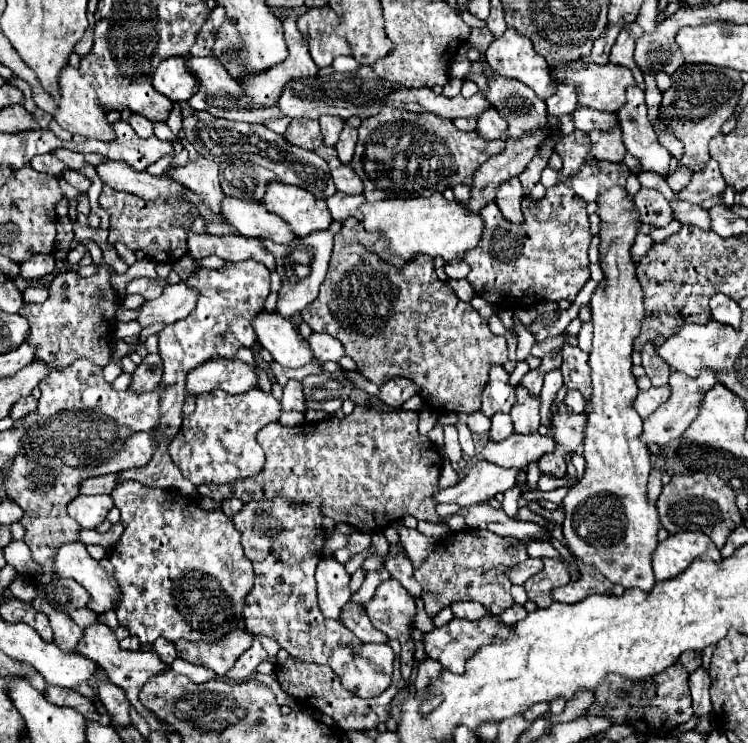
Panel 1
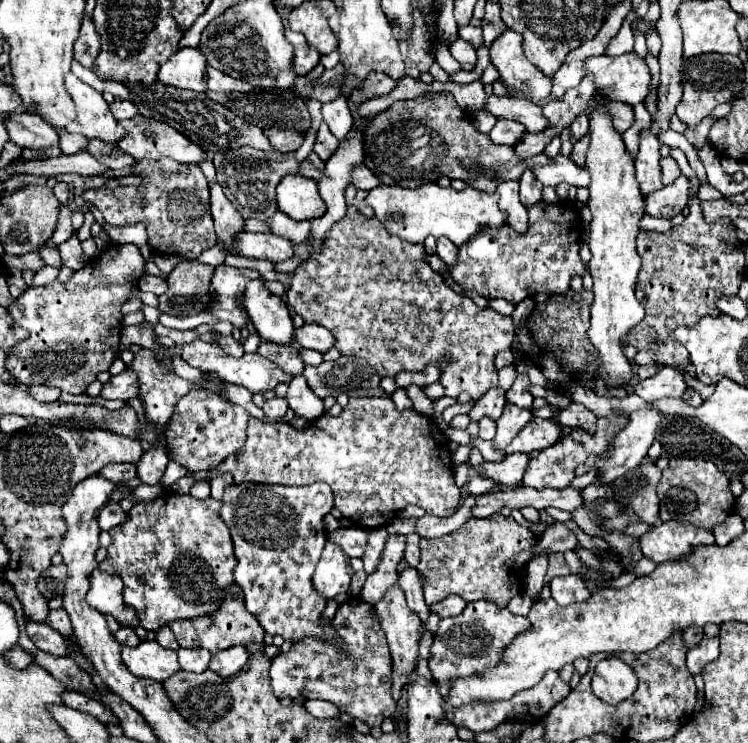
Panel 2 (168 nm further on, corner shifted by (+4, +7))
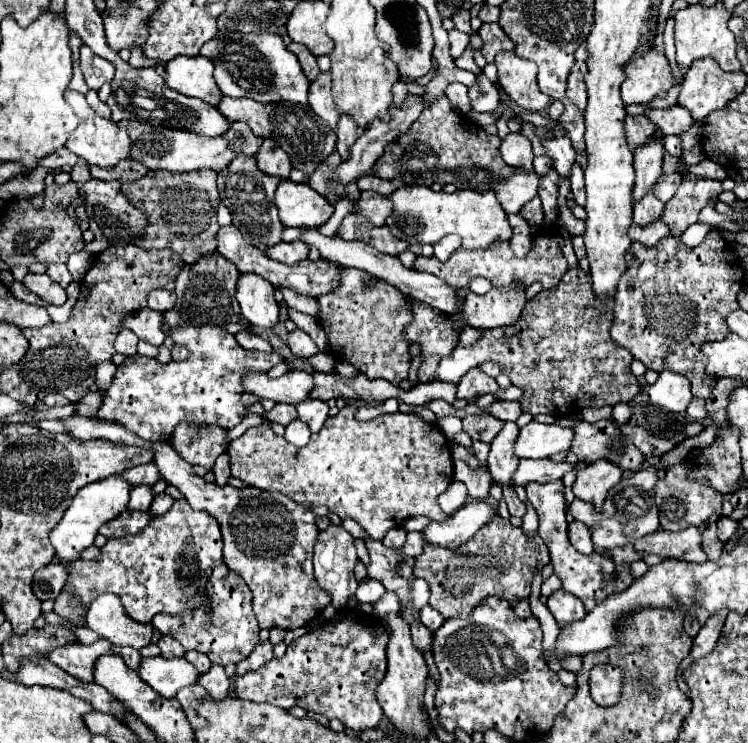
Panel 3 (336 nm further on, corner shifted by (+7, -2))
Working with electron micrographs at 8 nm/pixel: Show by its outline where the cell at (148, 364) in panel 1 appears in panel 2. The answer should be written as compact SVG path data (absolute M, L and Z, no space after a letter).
M127 366L121 374L113 376L101 390L103 398L119 398L119 400L133 400L139 394L139 378L137 374L131 370L131 366Z

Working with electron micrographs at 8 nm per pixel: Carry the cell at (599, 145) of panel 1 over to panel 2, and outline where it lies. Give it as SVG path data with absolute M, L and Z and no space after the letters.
M587 132L587 134L585 134L581 140L577 140L577 144L573 146L573 152L571 152L573 162L577 162L579 166L583 166L583 164L585 164L587 150L589 150L589 132Z

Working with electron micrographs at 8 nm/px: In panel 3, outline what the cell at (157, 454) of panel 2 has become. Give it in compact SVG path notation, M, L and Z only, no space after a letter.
M136 485L130 493L128 511L148 511L152 499L154 499L154 495L152 495L148 485Z

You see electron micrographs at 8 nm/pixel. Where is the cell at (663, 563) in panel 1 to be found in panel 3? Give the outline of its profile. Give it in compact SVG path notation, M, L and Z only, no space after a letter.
M688 527L678 533L658 529L656 533L650 533L644 539L638 539L634 543L634 547L636 547L636 551L646 551L646 553L662 555L662 557L702 563L708 557L702 551L700 541L702 541L702 535L700 535L700 529L696 529L696 527Z

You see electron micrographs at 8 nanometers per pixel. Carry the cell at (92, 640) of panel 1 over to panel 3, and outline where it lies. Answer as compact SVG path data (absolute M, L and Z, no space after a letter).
M150 657L144 659L138 671L140 679L146 681L154 691L162 697L176 697L176 691L188 685L198 683L198 669L188 663L184 657L164 659L164 657Z

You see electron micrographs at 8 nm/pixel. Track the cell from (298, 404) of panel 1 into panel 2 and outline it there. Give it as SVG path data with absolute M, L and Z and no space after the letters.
M295 376L291 382L289 382L289 390L287 390L287 396L285 396L289 408L305 418L305 420L317 420L319 416L323 416L323 400L317 398L313 394L313 390L307 386L305 378L303 376Z

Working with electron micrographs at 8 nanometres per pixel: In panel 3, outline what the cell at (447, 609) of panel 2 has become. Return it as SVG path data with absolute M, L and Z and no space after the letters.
M426 605L422 611L420 611L420 621L434 633L442 623L444 623L444 619L436 613L436 609L432 609L430 605Z

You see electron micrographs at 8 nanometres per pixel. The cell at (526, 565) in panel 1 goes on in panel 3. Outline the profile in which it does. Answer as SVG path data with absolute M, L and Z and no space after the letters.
M572 521L570 523L570 543L580 551L580 553L592 553L594 551L594 545L592 545L592 539L590 539L590 531L588 531L588 525L580 523L580 521Z

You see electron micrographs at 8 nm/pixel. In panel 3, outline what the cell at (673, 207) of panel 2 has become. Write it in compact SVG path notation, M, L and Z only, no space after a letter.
M658 219L656 223L652 223L648 227L638 227L636 223L632 223L632 227L628 229L628 237L632 241L638 241L638 243L646 245L646 247L654 247L666 235L668 235L668 227L662 219Z

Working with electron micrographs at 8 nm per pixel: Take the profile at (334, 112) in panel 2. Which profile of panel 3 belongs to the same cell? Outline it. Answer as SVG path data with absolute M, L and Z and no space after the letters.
M320 73L312 83L310 83L310 107L314 109L316 115L320 115L330 127L336 129L338 123L338 111L336 103L332 99L332 79L330 73Z

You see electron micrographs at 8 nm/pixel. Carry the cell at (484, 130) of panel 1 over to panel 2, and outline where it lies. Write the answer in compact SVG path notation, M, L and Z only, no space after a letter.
M497 118L497 124L493 126L493 130L489 132L491 140L495 144L509 144L515 146L521 138L521 134L525 132L525 126L515 122L515 120L507 120L507 118Z

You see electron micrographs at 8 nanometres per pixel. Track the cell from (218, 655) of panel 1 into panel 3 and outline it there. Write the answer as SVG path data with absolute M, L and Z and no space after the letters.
M220 561L216 563L216 567L212 567L212 575L206 583L206 595L208 603L204 603L204 607L198 607L196 611L184 611L184 615L160 613L152 619L152 623L162 635L174 637L186 649L206 653L212 663L220 663L222 667L226 667L228 663L240 663L260 643L260 627L252 611L252 593L248 591L248 585L240 579L240 575L230 571Z

